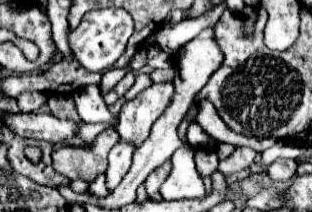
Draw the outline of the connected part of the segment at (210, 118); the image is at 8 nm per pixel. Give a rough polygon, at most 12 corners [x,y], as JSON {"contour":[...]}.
{"contour":[[200,100],[196,122],[218,142],[264,152],[276,138],[228,130],[210,100]]}

